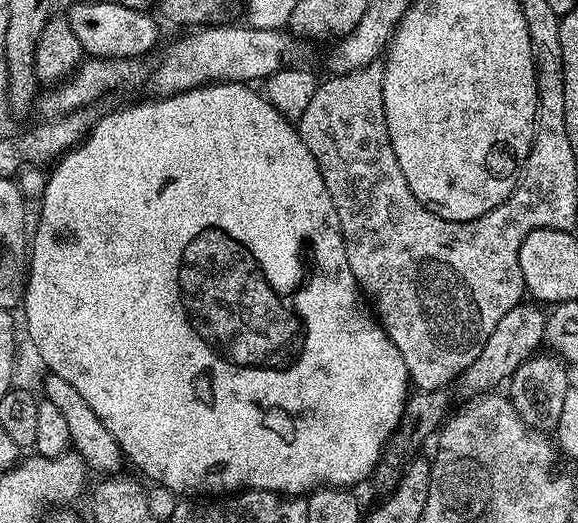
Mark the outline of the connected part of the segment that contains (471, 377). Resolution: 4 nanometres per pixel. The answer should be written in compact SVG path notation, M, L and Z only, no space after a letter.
M522 302L507 310L507 314L499 318L499 326L491 330L491 338L487 338L483 350L479 350L479 358L475 358L471 366L467 366L467 370L463 370L457 377L455 388L462 392L462 397L483 396L500 389L497 387L500 384L502 387L513 372L519 370L521 363L540 349L537 347L542 347L546 315L546 309L533 302Z

